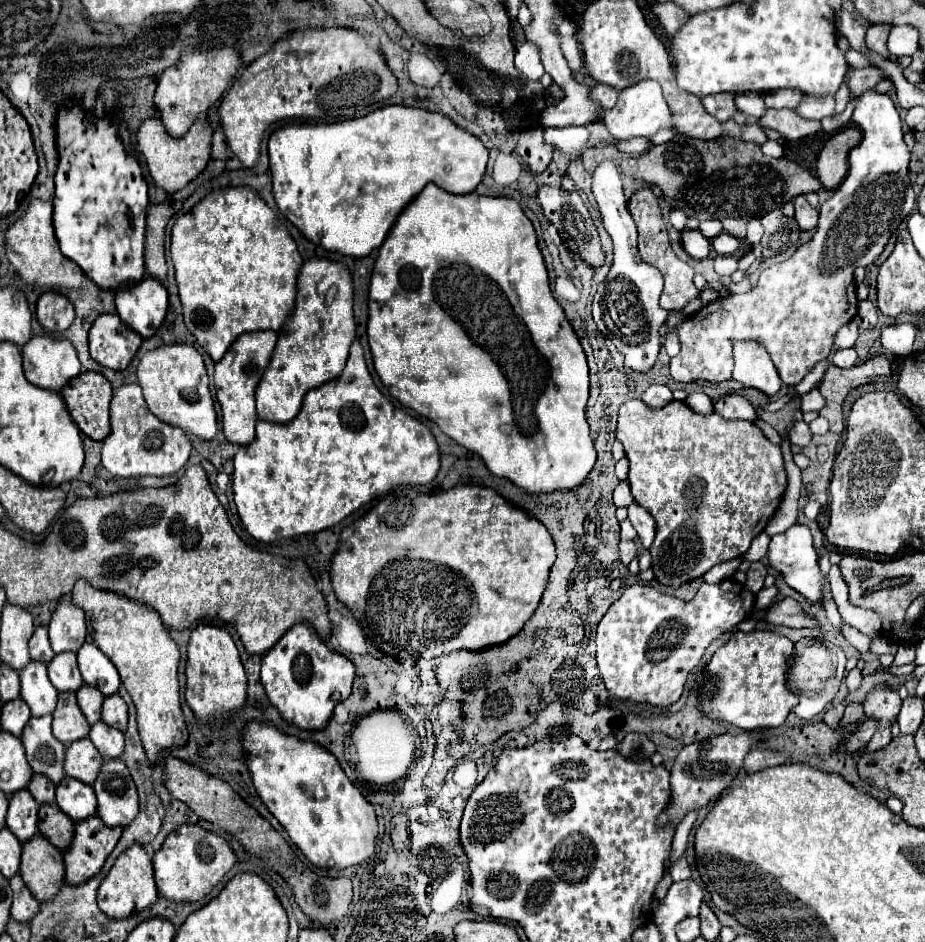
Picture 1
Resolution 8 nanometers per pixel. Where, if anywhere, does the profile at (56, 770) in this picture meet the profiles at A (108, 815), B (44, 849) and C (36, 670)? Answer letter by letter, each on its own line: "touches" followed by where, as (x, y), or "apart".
A: apart
B: apart
C: touches (41, 715)

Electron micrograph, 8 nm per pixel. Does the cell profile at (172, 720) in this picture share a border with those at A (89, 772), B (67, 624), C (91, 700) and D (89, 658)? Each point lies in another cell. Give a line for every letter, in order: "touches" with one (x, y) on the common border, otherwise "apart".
A: apart
B: touches (81, 610)
C: apart
D: touches (109, 660)

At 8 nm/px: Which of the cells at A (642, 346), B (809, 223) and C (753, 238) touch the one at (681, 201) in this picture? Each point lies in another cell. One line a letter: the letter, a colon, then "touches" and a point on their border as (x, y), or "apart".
A: touches (620, 171)
B: touches (799, 194)
C: touches (754, 216)

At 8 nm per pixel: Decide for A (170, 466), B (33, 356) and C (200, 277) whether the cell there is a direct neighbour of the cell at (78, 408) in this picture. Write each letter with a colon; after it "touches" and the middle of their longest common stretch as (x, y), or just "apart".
A: touches (109, 415)
B: touches (69, 381)
C: apart

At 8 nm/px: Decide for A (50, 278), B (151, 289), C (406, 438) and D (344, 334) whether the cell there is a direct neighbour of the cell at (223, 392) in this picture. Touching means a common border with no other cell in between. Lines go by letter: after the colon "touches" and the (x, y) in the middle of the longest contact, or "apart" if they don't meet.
A: apart
B: apart
C: touches (254, 435)
D: touches (262, 376)

